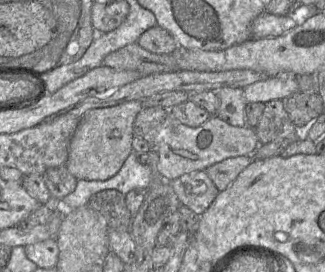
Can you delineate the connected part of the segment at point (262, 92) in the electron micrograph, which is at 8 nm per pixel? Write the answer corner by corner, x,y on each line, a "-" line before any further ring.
295,75
268,76
260,81
249,84
244,90
246,101
267,103
273,99
284,100
298,92

